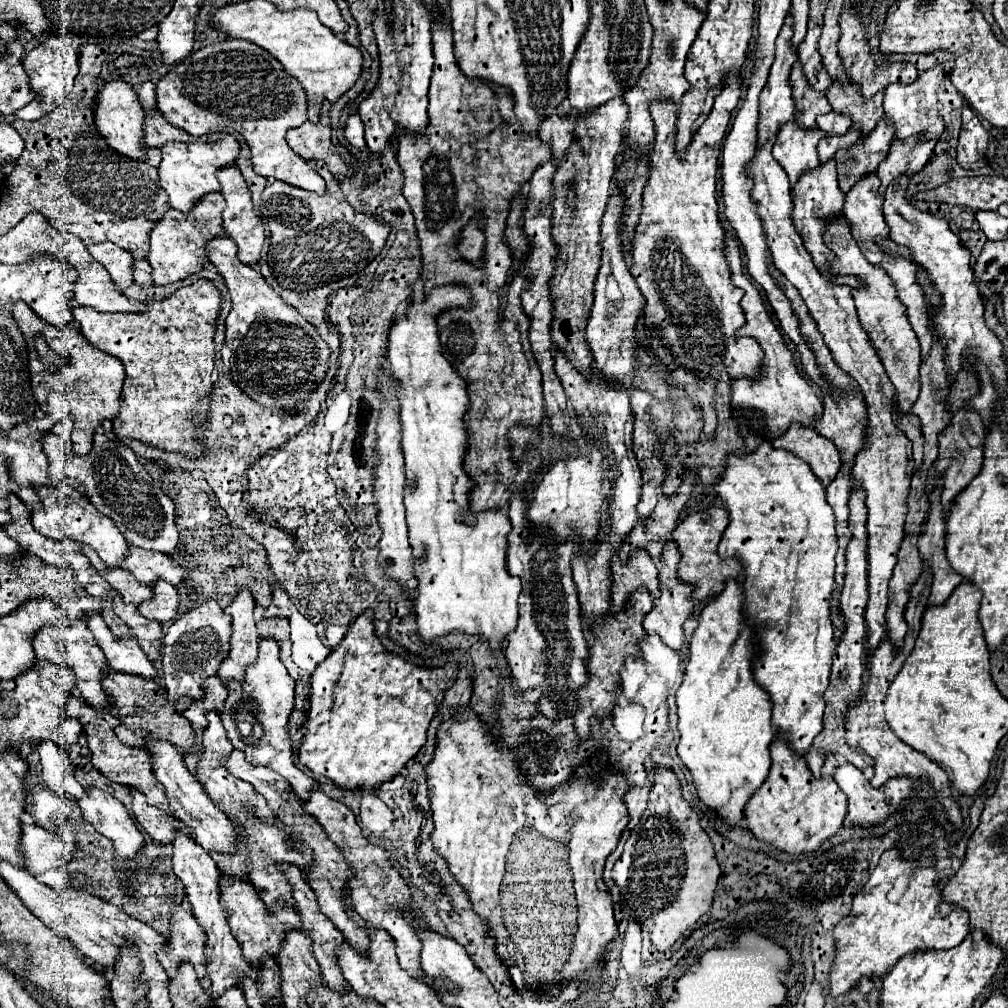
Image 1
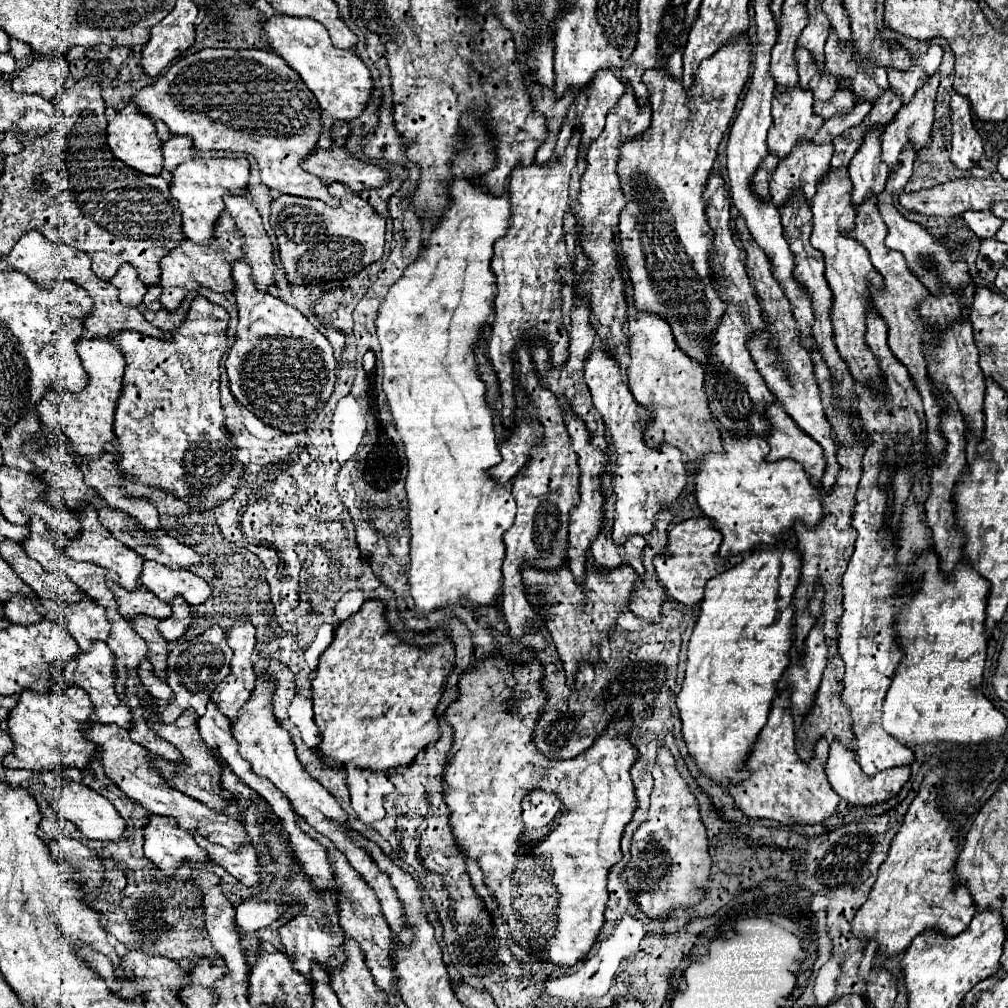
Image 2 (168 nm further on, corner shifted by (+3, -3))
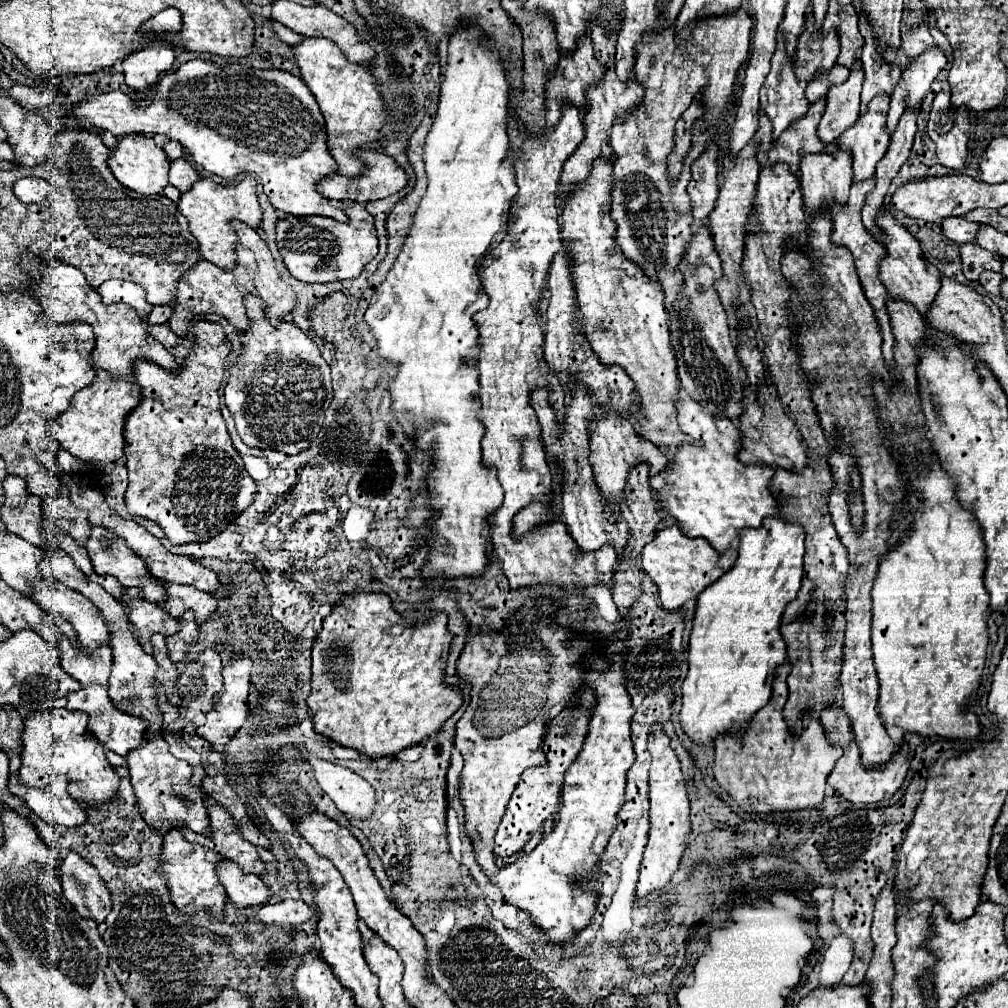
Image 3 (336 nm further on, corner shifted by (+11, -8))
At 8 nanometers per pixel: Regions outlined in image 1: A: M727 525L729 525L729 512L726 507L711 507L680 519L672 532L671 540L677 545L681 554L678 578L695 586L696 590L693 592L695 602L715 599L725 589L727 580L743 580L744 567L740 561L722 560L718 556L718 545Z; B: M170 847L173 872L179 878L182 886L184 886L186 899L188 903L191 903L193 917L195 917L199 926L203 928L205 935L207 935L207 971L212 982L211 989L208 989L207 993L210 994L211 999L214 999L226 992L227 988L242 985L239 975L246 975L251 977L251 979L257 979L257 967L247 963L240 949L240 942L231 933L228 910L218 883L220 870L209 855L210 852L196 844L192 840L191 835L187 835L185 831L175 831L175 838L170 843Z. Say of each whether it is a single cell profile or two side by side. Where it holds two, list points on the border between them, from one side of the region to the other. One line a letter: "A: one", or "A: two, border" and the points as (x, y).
A: one
B: one

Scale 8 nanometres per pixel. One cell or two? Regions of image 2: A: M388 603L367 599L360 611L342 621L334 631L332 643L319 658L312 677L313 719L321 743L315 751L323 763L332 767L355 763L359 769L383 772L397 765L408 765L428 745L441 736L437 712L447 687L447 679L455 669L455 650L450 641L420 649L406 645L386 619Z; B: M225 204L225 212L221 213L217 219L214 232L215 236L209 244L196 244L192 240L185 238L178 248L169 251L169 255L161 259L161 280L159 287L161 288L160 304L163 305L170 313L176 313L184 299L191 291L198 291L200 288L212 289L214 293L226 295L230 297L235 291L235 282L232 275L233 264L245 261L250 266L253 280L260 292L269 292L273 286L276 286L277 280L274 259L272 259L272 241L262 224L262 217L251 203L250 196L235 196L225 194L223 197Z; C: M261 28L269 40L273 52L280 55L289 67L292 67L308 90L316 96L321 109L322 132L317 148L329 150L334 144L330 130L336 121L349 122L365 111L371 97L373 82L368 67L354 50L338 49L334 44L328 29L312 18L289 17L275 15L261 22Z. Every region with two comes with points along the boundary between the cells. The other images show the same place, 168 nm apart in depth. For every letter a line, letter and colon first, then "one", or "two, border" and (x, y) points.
A: one
B: two, border (225, 212), (231, 216), (235, 223), (234, 226), (243, 235), (243, 259)
C: one

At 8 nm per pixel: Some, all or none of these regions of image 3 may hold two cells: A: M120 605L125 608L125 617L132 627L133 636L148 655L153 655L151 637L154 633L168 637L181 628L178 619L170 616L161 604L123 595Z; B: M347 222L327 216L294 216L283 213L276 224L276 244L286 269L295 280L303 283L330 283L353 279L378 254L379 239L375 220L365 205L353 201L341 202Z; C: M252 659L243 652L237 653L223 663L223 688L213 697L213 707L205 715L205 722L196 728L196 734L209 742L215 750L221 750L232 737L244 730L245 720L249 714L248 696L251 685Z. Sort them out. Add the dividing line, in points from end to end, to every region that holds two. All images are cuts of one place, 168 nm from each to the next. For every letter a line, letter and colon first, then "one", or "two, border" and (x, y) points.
A: one
B: one
C: one

